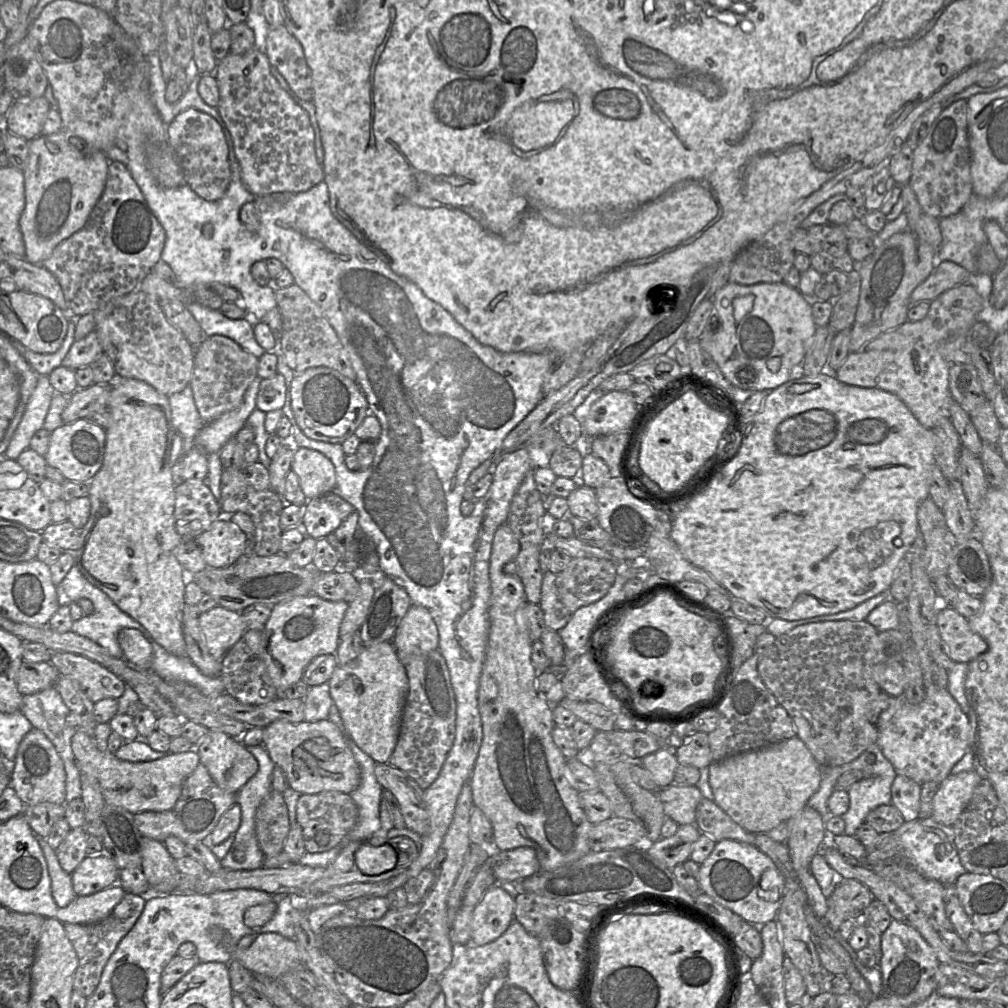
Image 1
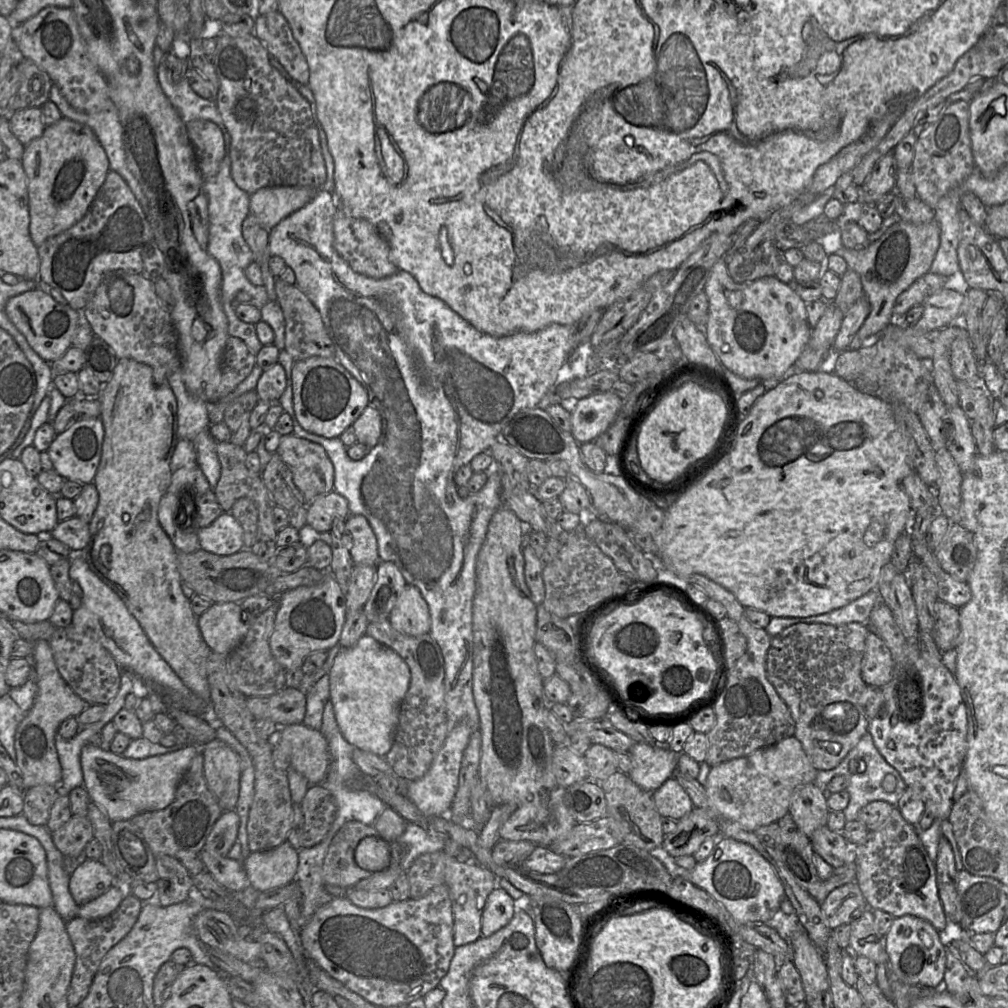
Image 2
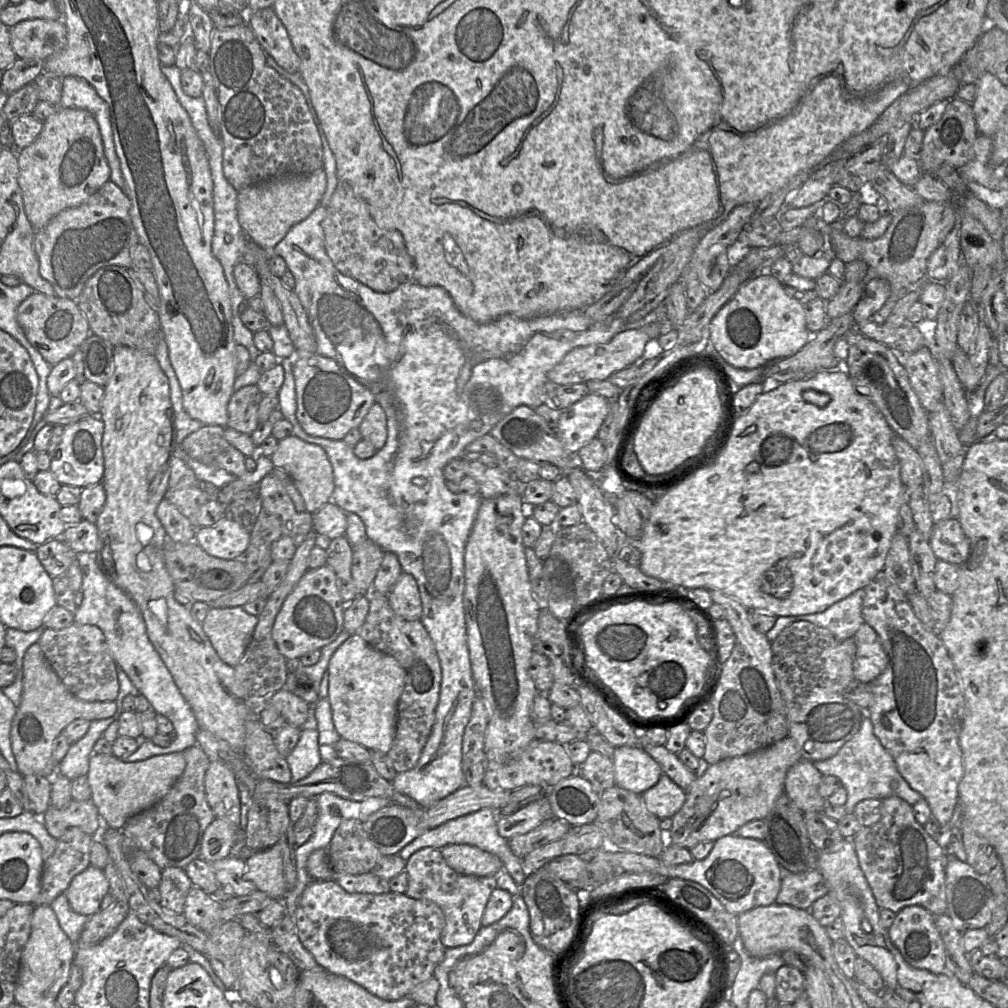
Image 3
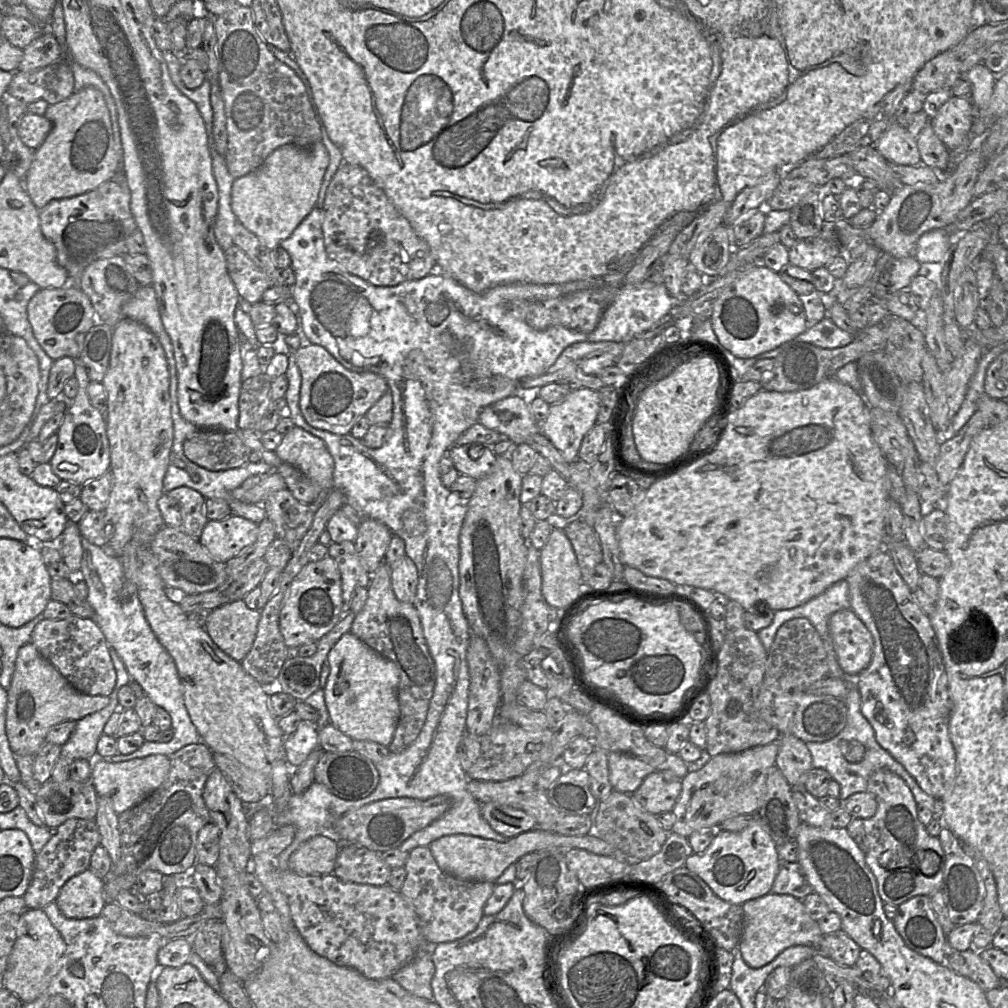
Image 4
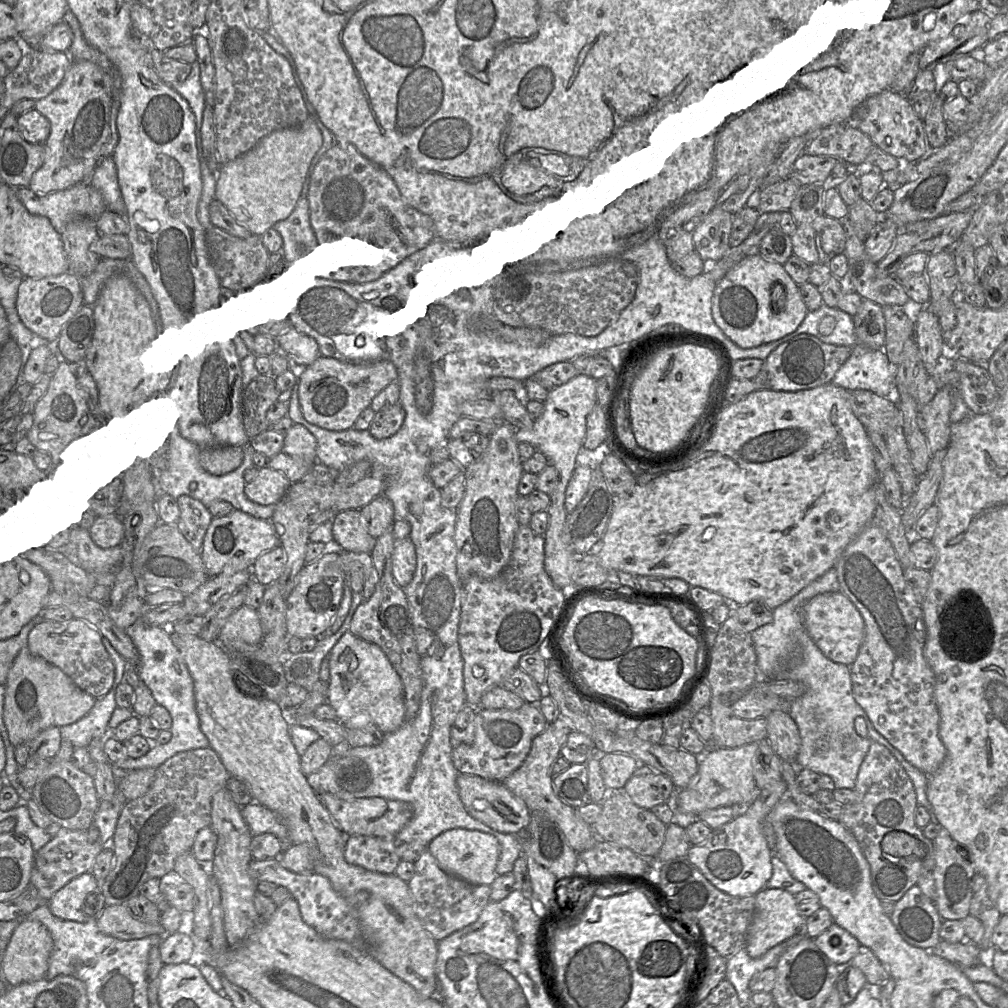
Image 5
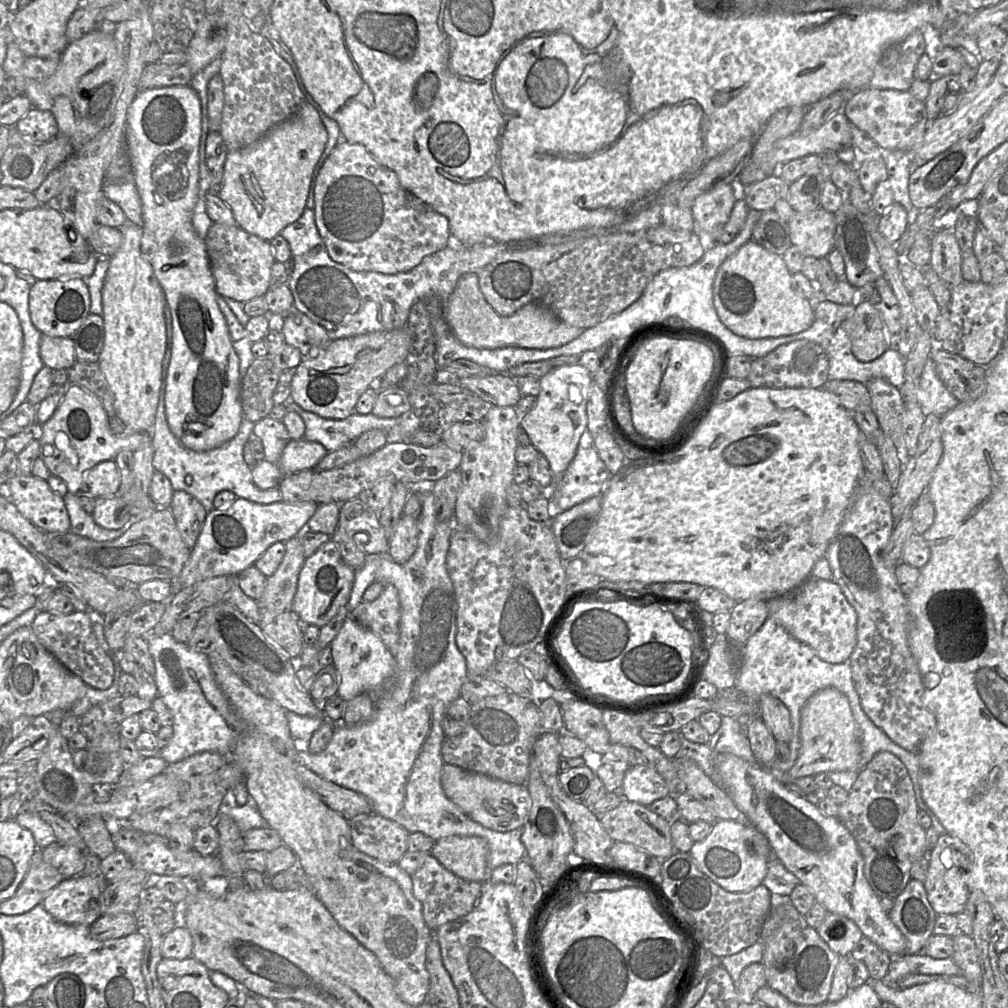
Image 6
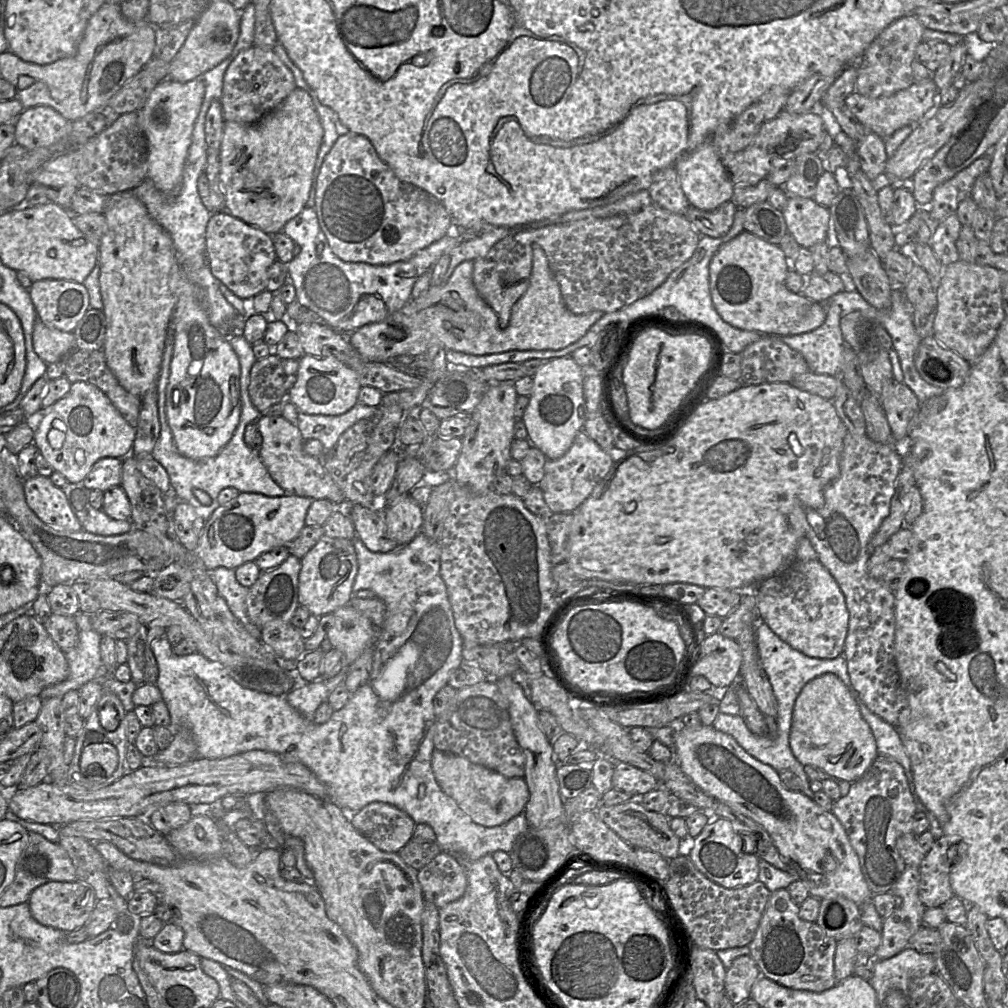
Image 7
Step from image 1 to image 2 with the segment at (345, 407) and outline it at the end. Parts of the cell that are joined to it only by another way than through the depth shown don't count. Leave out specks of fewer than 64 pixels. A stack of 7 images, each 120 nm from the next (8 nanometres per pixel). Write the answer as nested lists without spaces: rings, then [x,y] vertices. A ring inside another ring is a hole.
[[[311,357],[294,363],[292,370],[293,408],[299,425],[325,438],[340,435],[368,406],[365,388],[336,358]]]

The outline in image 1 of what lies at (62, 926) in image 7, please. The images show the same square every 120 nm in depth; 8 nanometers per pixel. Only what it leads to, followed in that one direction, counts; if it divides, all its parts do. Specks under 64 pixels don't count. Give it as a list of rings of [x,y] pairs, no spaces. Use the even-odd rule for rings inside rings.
[[[104,852],[87,855],[71,874],[78,896],[94,894],[119,882],[120,869]]]

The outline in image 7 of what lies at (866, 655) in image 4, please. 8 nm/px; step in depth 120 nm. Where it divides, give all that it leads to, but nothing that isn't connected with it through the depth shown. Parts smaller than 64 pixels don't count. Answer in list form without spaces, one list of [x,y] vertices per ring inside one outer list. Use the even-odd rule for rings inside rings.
[[[792,557],[783,572],[758,583],[755,594],[762,621],[792,648],[821,659],[834,659],[843,654],[849,629],[845,596],[819,560],[799,561]]]

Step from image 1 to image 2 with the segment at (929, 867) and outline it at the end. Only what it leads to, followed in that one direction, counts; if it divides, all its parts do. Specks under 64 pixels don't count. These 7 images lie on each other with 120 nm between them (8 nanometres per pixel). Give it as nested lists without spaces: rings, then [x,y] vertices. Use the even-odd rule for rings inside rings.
[[[935,818],[932,826],[929,827],[928,829],[926,830],[918,829],[918,836],[925,850],[927,851],[929,858],[933,862],[936,862],[937,859],[939,841],[942,836],[945,837],[951,845],[954,854],[956,870],[957,871],[963,870],[963,864],[961,860],[959,847],[953,834],[952,825],[948,820],[940,822]]]

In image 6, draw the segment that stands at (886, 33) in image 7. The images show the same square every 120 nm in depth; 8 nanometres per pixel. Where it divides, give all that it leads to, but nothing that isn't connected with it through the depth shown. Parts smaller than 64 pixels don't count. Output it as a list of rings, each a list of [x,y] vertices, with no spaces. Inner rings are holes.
[[[916,30],[903,41],[888,47],[874,69],[867,87],[907,91],[914,80],[914,71],[925,53],[922,32]]]

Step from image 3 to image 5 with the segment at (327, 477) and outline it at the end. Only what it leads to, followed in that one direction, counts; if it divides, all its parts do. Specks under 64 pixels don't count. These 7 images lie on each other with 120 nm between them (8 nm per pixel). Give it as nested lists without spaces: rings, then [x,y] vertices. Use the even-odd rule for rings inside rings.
[[[294,422],[286,431],[283,452],[296,456],[308,463],[317,461],[317,441],[315,436],[302,424]]]

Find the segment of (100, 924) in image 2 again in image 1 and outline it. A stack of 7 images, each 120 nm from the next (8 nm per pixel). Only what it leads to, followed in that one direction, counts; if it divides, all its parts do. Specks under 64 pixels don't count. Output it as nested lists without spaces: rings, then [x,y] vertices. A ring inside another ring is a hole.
[[[126,892],[109,916],[91,924],[63,923],[77,956],[78,967],[74,974],[74,989],[89,998],[98,986],[104,967],[120,941],[133,928],[146,904],[145,896]]]

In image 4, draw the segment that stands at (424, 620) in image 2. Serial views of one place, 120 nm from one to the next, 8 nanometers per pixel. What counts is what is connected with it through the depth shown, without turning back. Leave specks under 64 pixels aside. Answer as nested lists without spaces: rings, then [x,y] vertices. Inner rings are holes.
[[[404,555],[391,567],[391,585],[397,599],[404,603],[414,603],[417,584],[418,571],[415,563]]]

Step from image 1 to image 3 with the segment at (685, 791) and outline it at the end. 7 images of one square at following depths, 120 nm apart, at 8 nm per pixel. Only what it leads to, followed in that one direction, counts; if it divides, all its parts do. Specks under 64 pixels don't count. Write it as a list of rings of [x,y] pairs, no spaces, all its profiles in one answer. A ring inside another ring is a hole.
[[[663,773],[658,782],[653,787],[645,791],[641,797],[646,809],[658,819],[672,818],[685,803],[686,792]]]

